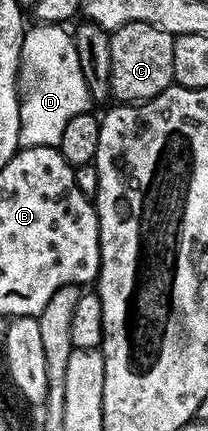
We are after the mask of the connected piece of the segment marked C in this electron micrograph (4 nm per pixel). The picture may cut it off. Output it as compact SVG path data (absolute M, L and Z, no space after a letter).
M131 23L122 25L110 35L111 98L132 105L153 99L167 87L173 86L174 37L154 25Z

